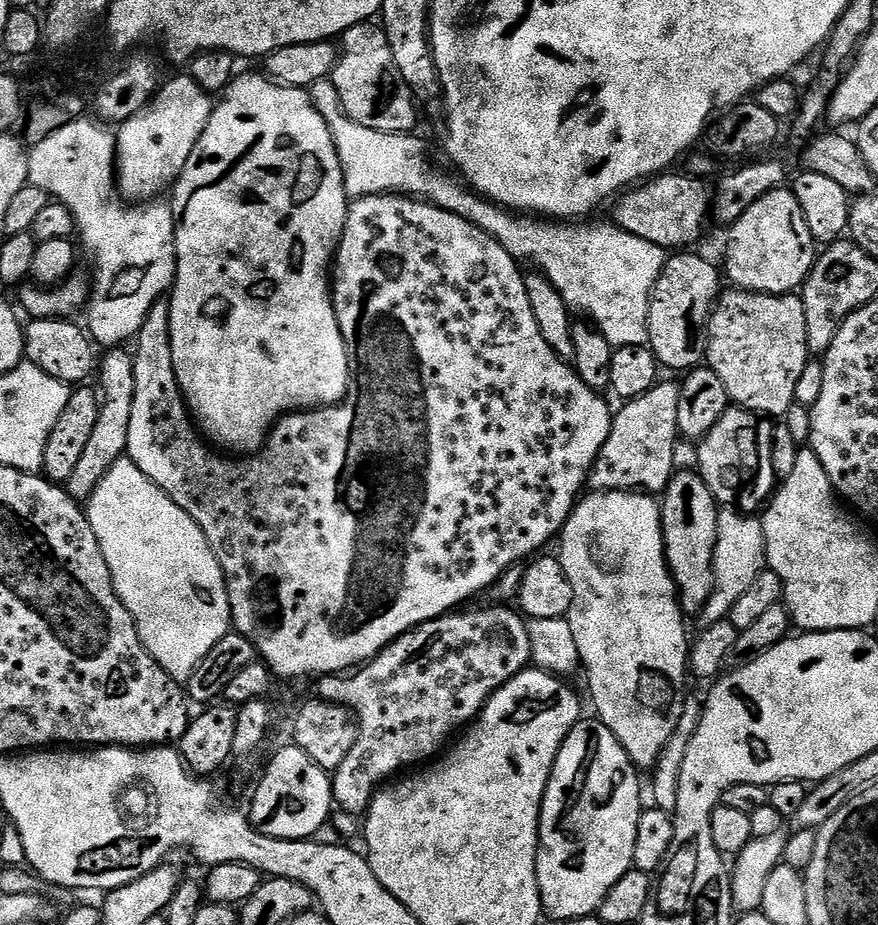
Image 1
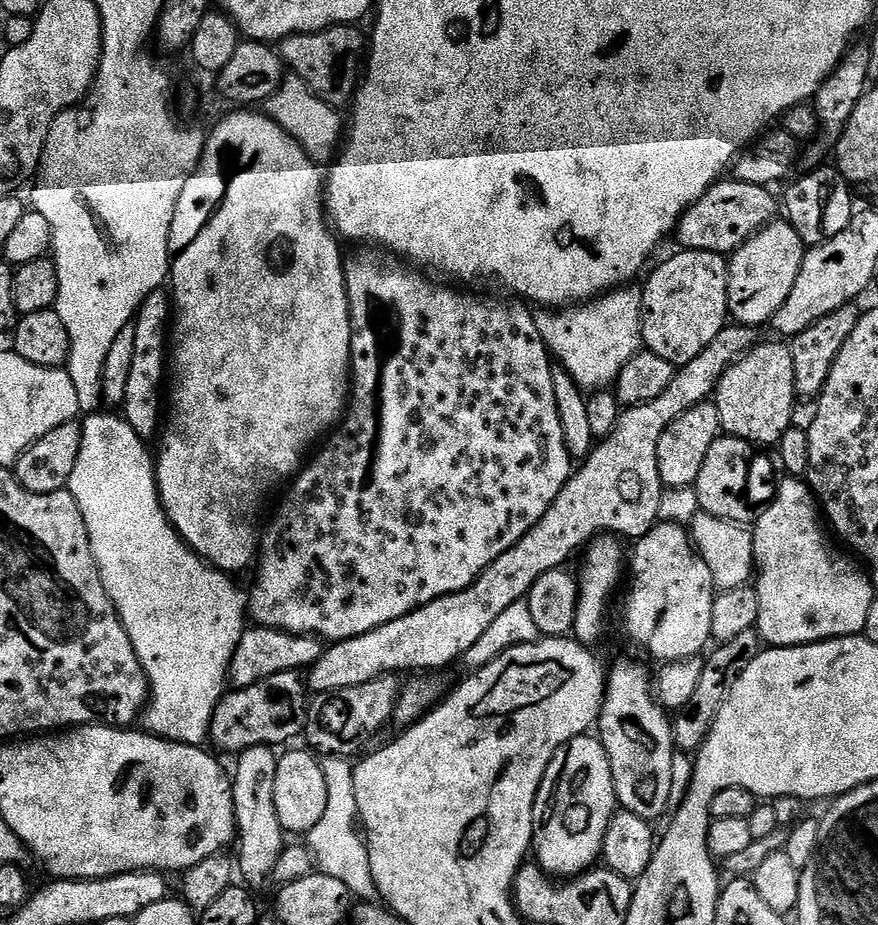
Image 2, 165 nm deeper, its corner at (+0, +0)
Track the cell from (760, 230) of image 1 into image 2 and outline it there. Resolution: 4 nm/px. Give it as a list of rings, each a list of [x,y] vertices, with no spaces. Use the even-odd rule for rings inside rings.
[[[777,218],[767,224],[757,236],[751,236],[737,252],[731,253],[728,265],[728,314],[737,324],[767,325],[782,310],[802,262],[806,246],[787,219]]]

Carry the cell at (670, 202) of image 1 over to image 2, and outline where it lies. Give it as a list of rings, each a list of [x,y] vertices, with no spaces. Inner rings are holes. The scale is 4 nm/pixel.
[[[721,178],[716,181],[694,206],[690,206],[684,211],[680,218],[680,223],[676,226],[675,239],[680,239],[679,247],[689,252],[717,252],[719,256],[727,257],[729,254],[737,252],[751,236],[757,236],[760,231],[777,219],[778,200],[772,197],[771,187],[763,188],[754,186],[750,182],[742,182],[735,178]]]

